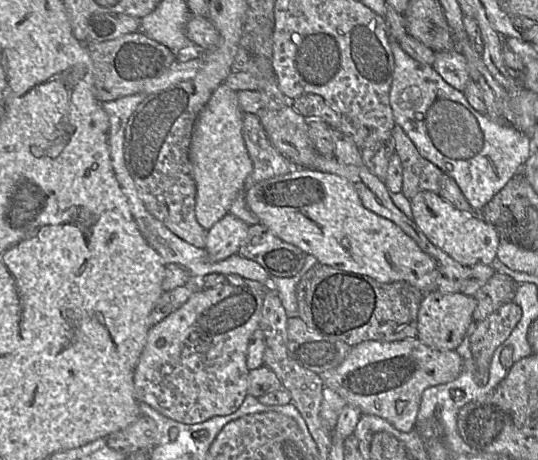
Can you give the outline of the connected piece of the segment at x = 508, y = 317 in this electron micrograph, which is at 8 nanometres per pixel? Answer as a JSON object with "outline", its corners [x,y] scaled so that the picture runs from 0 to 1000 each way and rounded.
{"outline":[[[954,654],[933,663],[901,693],[881,700],[874,761],[885,789],[885,817],[900,837],[920,763],[944,737],[970,689],[968,670]]]}

